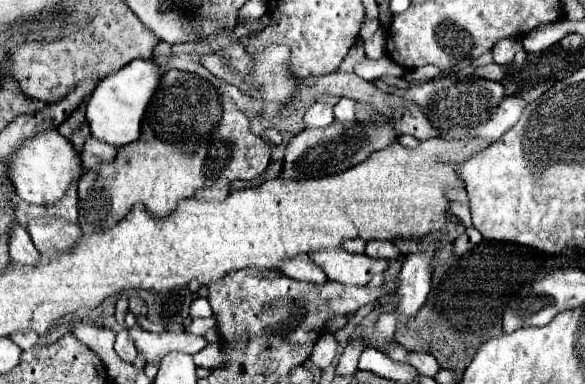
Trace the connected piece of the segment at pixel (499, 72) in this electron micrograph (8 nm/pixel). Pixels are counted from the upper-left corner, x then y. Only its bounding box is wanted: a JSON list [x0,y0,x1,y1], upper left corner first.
[474,63,508,81]

